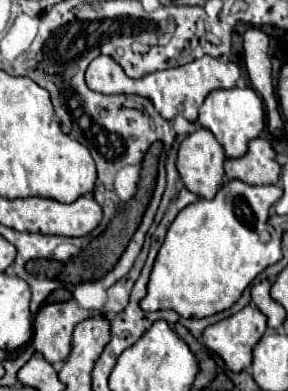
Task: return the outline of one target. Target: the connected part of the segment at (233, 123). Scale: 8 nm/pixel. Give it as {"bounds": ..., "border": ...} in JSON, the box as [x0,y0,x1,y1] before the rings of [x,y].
{"bounds":[198,86,264,158],"border":[[[234,86],[230,90],[214,90],[206,96],[204,104],[200,106],[198,124],[208,128],[216,136],[216,140],[222,144],[228,158],[238,158],[238,156],[246,154],[248,142],[264,130],[264,104],[262,104],[262,98],[250,86],[244,86],[244,88]]]}

